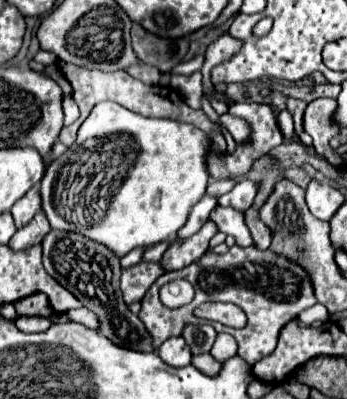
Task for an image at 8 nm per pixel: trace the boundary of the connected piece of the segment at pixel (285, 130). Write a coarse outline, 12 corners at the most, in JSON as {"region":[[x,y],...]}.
{"region":[[287,109],[277,115],[277,123],[284,139],[295,139],[292,115]]}

